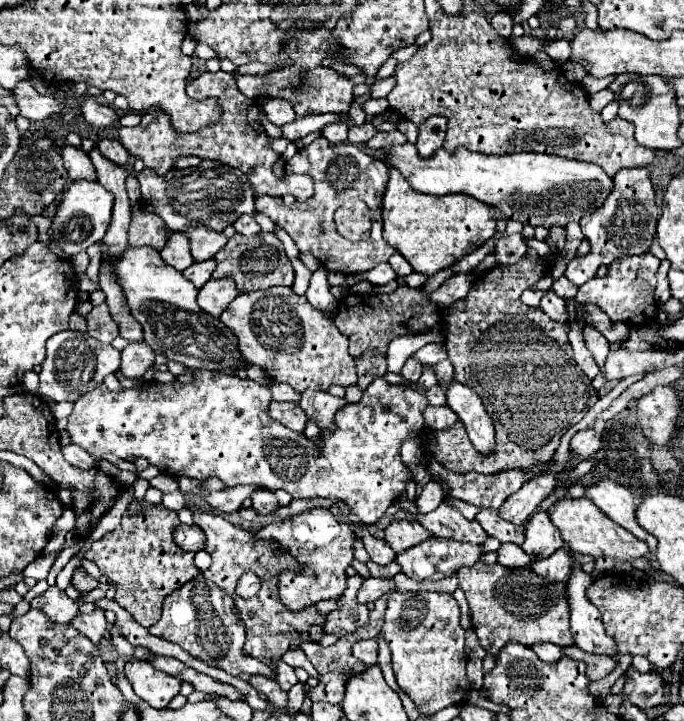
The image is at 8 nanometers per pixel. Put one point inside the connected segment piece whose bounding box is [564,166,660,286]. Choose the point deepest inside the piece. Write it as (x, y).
(625, 224)

